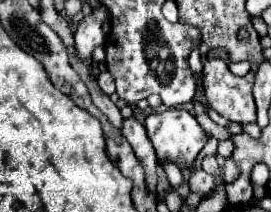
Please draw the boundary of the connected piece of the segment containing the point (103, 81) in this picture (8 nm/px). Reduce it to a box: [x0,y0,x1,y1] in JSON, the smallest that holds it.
[98,70,114,96]

